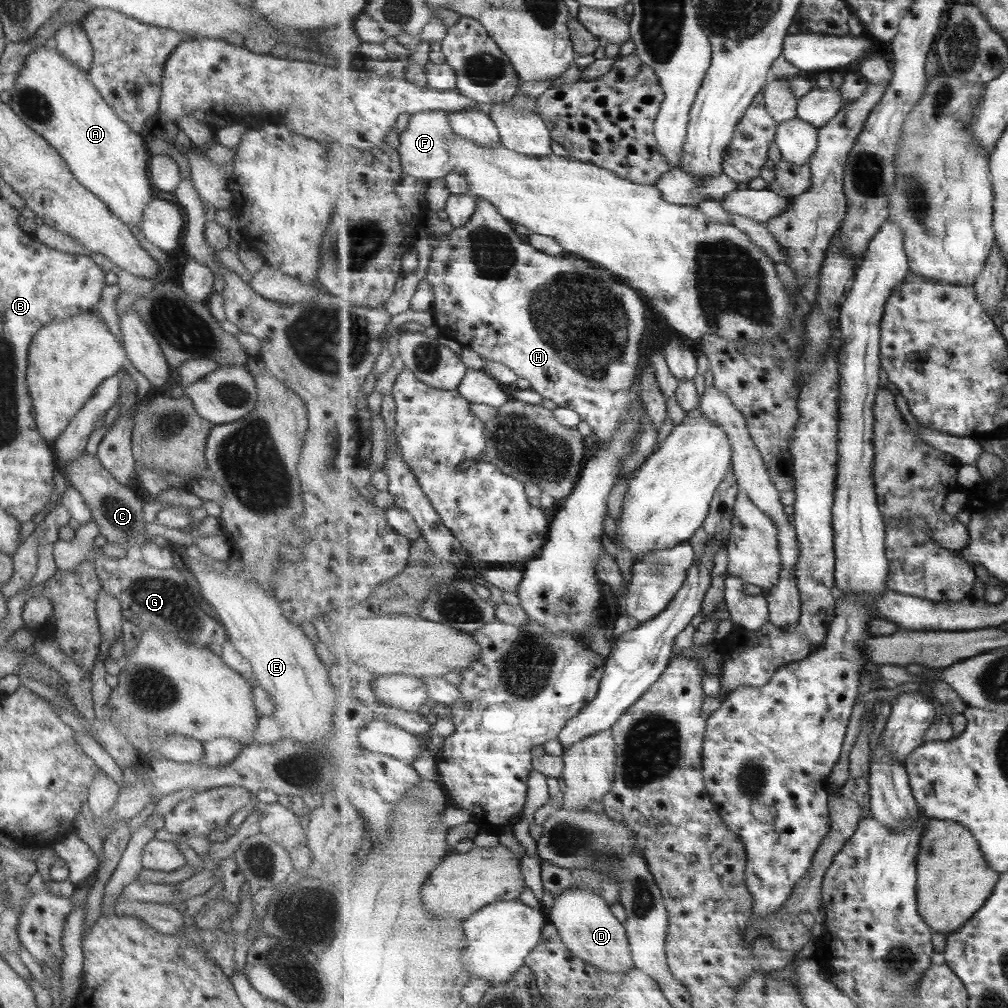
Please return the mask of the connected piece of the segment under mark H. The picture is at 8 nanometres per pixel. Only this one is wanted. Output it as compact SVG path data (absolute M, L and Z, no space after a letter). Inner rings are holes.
M478 198L478 205L473 218L462 227L454 227L446 235L438 238L431 256L431 266L426 270L424 283L433 287L435 300L433 301L433 313L435 315L435 332L446 338L456 341L462 347L468 347L475 351L489 364L493 362L503 363L512 368L519 378L526 378L530 382L530 388L540 393L542 398L552 400L559 407L572 408L580 414L581 420L588 422L594 433L601 441L600 448L608 447L614 434L618 432L622 414L632 403L631 384L635 384L637 372L641 372L641 340L645 334L645 328L649 328L650 313L649 304L641 300L641 296L633 287L622 282L610 270L600 268L587 260L579 258L565 258L565 256L548 256L544 252L531 246L527 239L521 236L515 229L515 225L507 220L489 202Z

